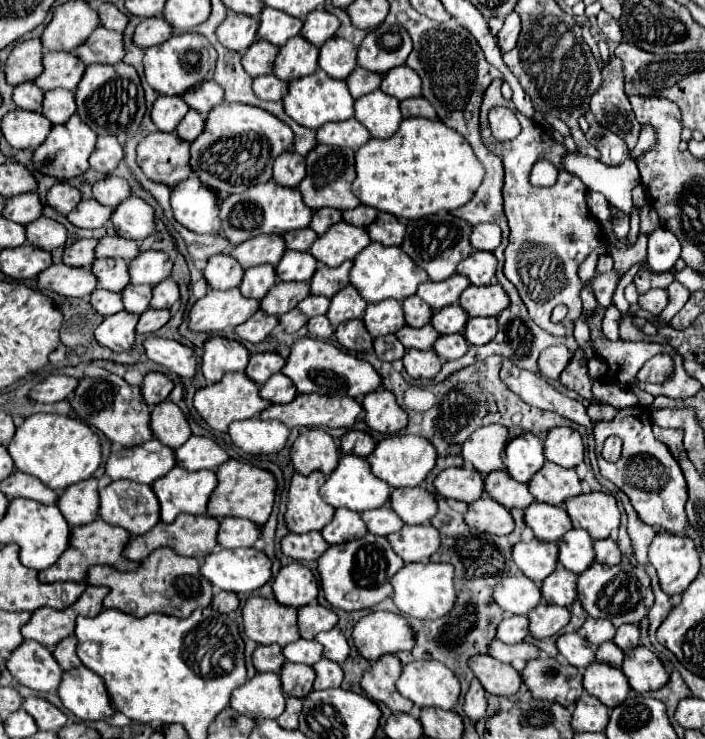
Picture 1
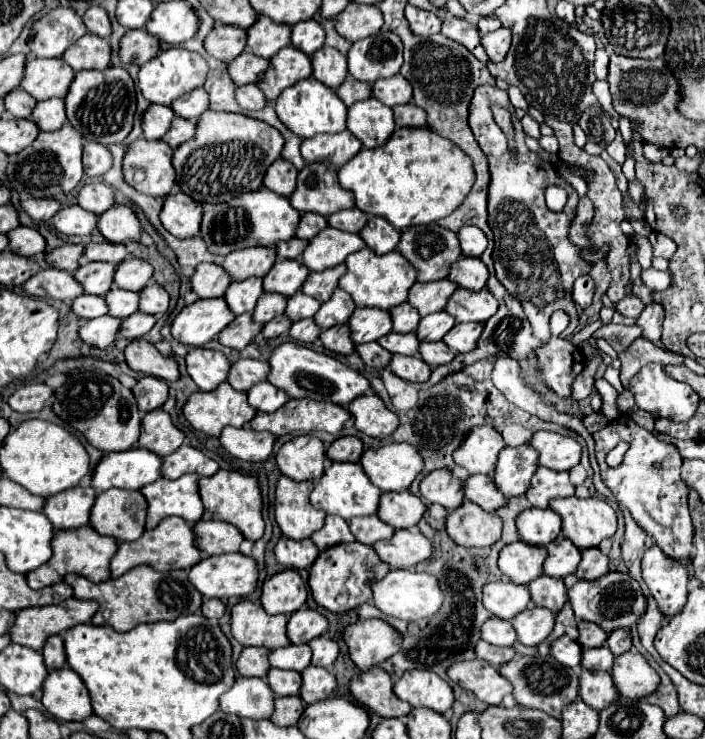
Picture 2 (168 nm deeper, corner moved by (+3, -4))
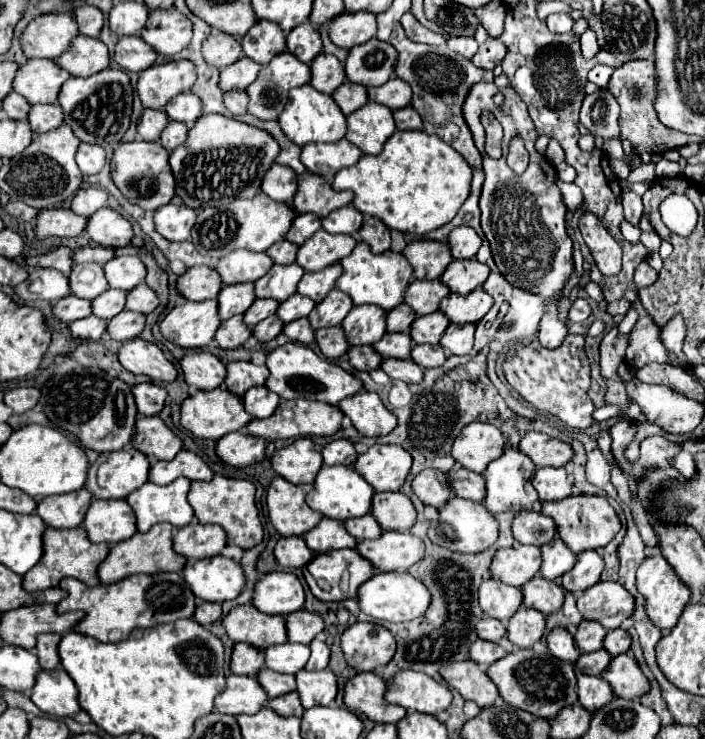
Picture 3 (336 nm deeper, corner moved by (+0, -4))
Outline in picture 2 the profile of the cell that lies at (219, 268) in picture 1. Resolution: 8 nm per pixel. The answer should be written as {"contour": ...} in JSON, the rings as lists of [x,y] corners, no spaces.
{"contour":[[[199,264],[193,278],[193,292],[199,298],[217,298],[227,292],[227,286],[231,280],[227,278],[227,272],[219,264]]]}

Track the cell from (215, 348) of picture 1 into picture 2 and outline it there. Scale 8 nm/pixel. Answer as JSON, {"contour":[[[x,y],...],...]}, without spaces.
{"contour":[[[191,348],[185,360],[189,376],[201,390],[215,390],[221,382],[227,380],[231,370],[231,362],[219,350]]]}

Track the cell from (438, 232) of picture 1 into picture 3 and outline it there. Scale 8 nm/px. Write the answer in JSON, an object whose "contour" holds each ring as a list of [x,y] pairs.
{"contour":[[[416,240],[410,242],[402,252],[414,268],[414,274],[430,274],[430,276],[414,276],[414,278],[440,278],[446,270],[450,256],[450,246],[434,240]]]}

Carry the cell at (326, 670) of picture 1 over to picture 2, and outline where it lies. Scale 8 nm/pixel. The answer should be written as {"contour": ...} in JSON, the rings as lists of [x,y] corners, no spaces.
{"contour":[[[309,666],[309,668],[303,670],[301,698],[307,704],[323,700],[323,698],[329,698],[335,688],[337,688],[337,680],[335,680],[335,676],[329,670],[315,668],[315,666]]]}

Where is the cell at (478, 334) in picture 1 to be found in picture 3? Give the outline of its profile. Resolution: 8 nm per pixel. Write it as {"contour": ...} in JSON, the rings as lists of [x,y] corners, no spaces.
{"contour":[[[450,324],[446,328],[446,332],[442,334],[440,346],[444,350],[448,350],[450,354],[466,356],[472,350],[472,344],[474,344],[474,328],[476,328],[474,324],[464,324],[464,326]]]}

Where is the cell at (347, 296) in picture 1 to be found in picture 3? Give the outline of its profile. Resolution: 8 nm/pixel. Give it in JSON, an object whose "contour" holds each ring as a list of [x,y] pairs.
{"contour":[[[334,288],[330,290],[330,294],[314,306],[314,310],[308,314],[308,320],[310,320],[310,326],[314,330],[318,328],[326,328],[326,326],[338,326],[344,316],[350,312],[352,308],[352,300],[348,294],[342,294],[342,290]]]}

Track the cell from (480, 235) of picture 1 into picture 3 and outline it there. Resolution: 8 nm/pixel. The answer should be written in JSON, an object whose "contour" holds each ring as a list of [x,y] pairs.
{"contour":[[[458,226],[450,232],[448,244],[452,250],[452,258],[474,258],[482,240],[470,226]]]}

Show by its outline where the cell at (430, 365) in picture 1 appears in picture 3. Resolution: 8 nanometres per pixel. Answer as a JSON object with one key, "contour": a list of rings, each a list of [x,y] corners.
{"contour":[[[388,358],[380,366],[392,380],[402,380],[406,384],[420,384],[424,378],[424,370],[414,360],[396,360]]]}

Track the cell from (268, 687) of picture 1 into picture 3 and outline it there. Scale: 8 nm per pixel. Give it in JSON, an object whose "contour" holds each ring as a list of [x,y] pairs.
{"contour":[[[230,674],[226,678],[226,690],[218,694],[214,706],[222,714],[238,716],[238,714],[256,714],[266,702],[268,696],[254,676]]]}

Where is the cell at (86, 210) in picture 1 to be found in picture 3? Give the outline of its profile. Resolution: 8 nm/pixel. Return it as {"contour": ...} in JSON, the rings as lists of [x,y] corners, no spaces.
{"contour":[[[52,208],[38,212],[34,222],[34,240],[46,240],[50,236],[78,236],[84,232],[88,218],[82,218],[66,208]]]}

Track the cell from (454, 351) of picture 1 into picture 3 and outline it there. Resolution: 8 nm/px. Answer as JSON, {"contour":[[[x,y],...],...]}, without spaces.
{"contour":[[[420,344],[412,348],[412,360],[422,366],[422,368],[438,368],[444,364],[446,356],[440,344],[430,346],[430,344]]]}

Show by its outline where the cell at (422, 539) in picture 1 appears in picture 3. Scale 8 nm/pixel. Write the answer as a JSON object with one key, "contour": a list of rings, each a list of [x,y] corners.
{"contour":[[[384,532],[378,540],[360,540],[356,550],[374,570],[400,572],[422,558],[424,544],[410,532]]]}

